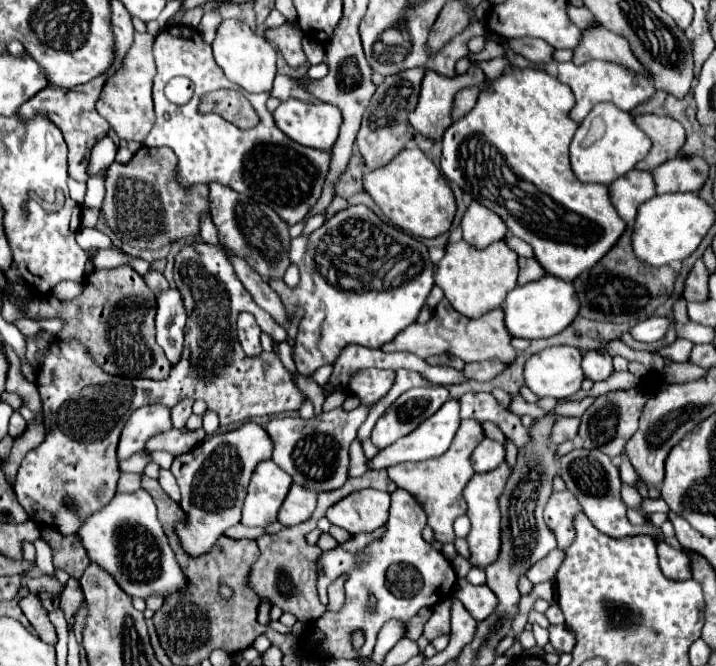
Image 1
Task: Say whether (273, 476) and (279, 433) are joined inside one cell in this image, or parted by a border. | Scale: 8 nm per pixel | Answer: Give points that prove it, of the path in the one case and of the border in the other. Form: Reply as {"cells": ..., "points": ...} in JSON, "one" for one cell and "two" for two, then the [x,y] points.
{"cells":"two","points":[[271,459],[278,466],[280,466],[282,470],[285,470],[288,474],[290,474],[293,483]]}

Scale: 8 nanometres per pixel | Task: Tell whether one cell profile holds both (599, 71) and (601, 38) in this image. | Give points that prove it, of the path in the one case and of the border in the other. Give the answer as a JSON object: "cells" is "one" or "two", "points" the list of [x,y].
{"cells":"two","points":[[573,61],[577,65],[585,64],[589,61],[616,63],[650,80]]}

